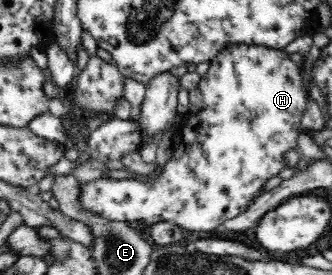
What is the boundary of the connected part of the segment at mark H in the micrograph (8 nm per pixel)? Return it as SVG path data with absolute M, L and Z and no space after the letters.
M229 44L222 51L216 53L216 57L212 57L209 67L204 75L200 77L200 83L197 88L202 93L202 106L196 112L188 112L182 115L179 125L176 127L176 140L174 142L173 152L170 159L163 167L163 171L154 178L154 181L141 182L139 180L131 181L130 179L112 180L109 178L99 178L86 184L80 183L80 208L88 210L90 214L96 215L110 221L138 223L147 230L152 224L167 221L180 228L188 231L213 231L217 229L224 221L234 219L244 213L250 205L255 202L265 191L265 183L270 181L272 177L278 177L281 171L286 169L285 155L290 150L299 151L298 135L300 134L300 120L304 111L308 107L310 99L309 92L306 91L303 70L297 65L290 54L282 49L272 49L264 45L247 45L247 44Z

